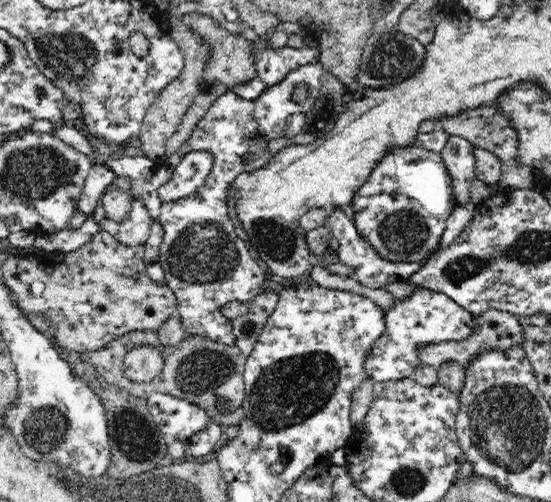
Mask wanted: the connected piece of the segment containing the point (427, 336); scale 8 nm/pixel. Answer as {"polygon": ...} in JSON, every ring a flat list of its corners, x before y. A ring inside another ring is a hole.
{"polygon":[[418,289,412,297,406,297,400,302,395,302,394,307,384,312,382,336,374,343,374,346,366,353,366,361,363,365,363,373,371,383,410,379,416,369,422,365,420,353,429,346,450,343,465,342,470,340,477,332,477,315,458,305,454,299,444,293,438,293,432,289]]}

